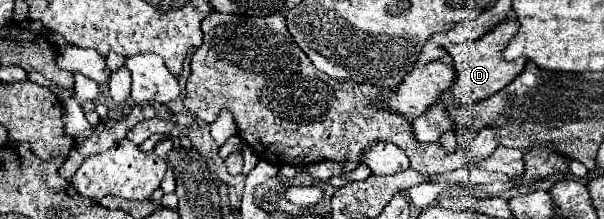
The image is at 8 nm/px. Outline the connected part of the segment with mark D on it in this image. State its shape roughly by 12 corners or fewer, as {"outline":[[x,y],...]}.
{"outline":[[516,19],[478,41],[448,47],[454,105],[488,99],[524,69],[504,61]]}

